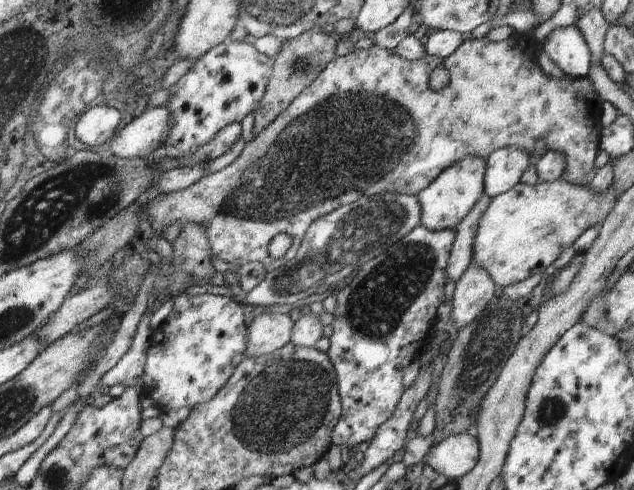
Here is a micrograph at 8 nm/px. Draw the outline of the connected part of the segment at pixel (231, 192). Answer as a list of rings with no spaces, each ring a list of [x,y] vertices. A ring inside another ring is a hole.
[[[514,31],[507,39],[499,42],[489,41],[485,36],[479,39],[470,38],[463,40],[463,43],[446,58],[436,58],[425,54],[425,57],[419,59],[419,61],[407,61],[393,50],[386,50],[375,45],[362,50],[355,48],[348,55],[337,57],[336,60],[333,60],[325,68],[325,71],[315,80],[315,83],[293,101],[291,107],[283,115],[277,117],[269,125],[269,129],[265,129],[261,135],[257,135],[257,137],[245,143],[243,151],[233,163],[222,170],[207,175],[203,181],[195,183],[189,189],[173,193],[167,192],[166,194],[151,193],[148,197],[145,197],[146,204],[144,204],[143,209],[146,218],[148,218],[147,230],[161,229],[161,227],[173,225],[173,223],[180,223],[182,226],[187,223],[205,225],[205,229],[207,229],[205,233],[208,234],[214,255],[217,258],[232,263],[236,267],[253,262],[262,263],[265,269],[271,272],[285,267],[285,265],[296,259],[297,252],[304,243],[305,234],[309,231],[309,227],[311,227],[314,221],[320,220],[321,217],[325,217],[325,215],[329,215],[332,211],[339,209],[341,205],[345,205],[345,203],[349,204],[361,196],[375,196],[377,193],[398,193],[416,196],[422,189],[425,189],[425,186],[429,185],[431,180],[437,177],[438,173],[441,173],[443,169],[447,169],[449,165],[457,163],[459,159],[467,157],[467,155],[475,155],[475,157],[481,157],[484,160],[492,151],[511,145],[523,149],[525,153],[530,155],[535,141],[542,139],[545,142],[547,150],[557,151],[565,159],[565,169],[563,169],[560,179],[569,181],[571,185],[586,183],[588,178],[590,178],[590,174],[595,170],[593,159],[595,159],[595,155],[597,155],[597,150],[599,149],[600,131],[603,128],[599,123],[602,101],[599,99],[599,94],[593,91],[593,85],[587,81],[586,77],[577,79],[563,74],[563,77],[553,79],[553,77],[547,77],[545,73],[541,73],[541,69],[539,69],[539,65],[536,62],[537,57],[535,56],[535,52],[533,52],[536,42],[530,39],[529,35],[528,33]],[[435,67],[443,67],[447,71],[447,75],[449,75],[449,81],[447,81],[445,87],[441,87],[437,91],[429,89],[429,85],[427,84],[429,73]],[[359,117],[361,117],[361,153],[363,153],[363,163],[359,159]],[[278,233],[289,235],[292,239],[292,245],[282,258],[273,259],[269,255],[269,243],[271,243],[271,239]]]

